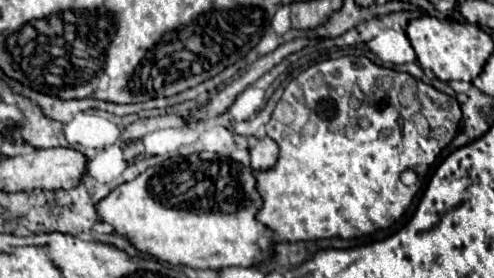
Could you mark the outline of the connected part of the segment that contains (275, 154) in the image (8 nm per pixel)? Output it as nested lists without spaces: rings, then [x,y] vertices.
[[[264,137],[264,139],[256,139],[252,143],[252,149],[250,149],[250,157],[252,157],[252,169],[256,173],[260,171],[268,171],[276,165],[278,157],[280,157],[280,149],[276,145],[276,141],[272,141],[270,137]]]

